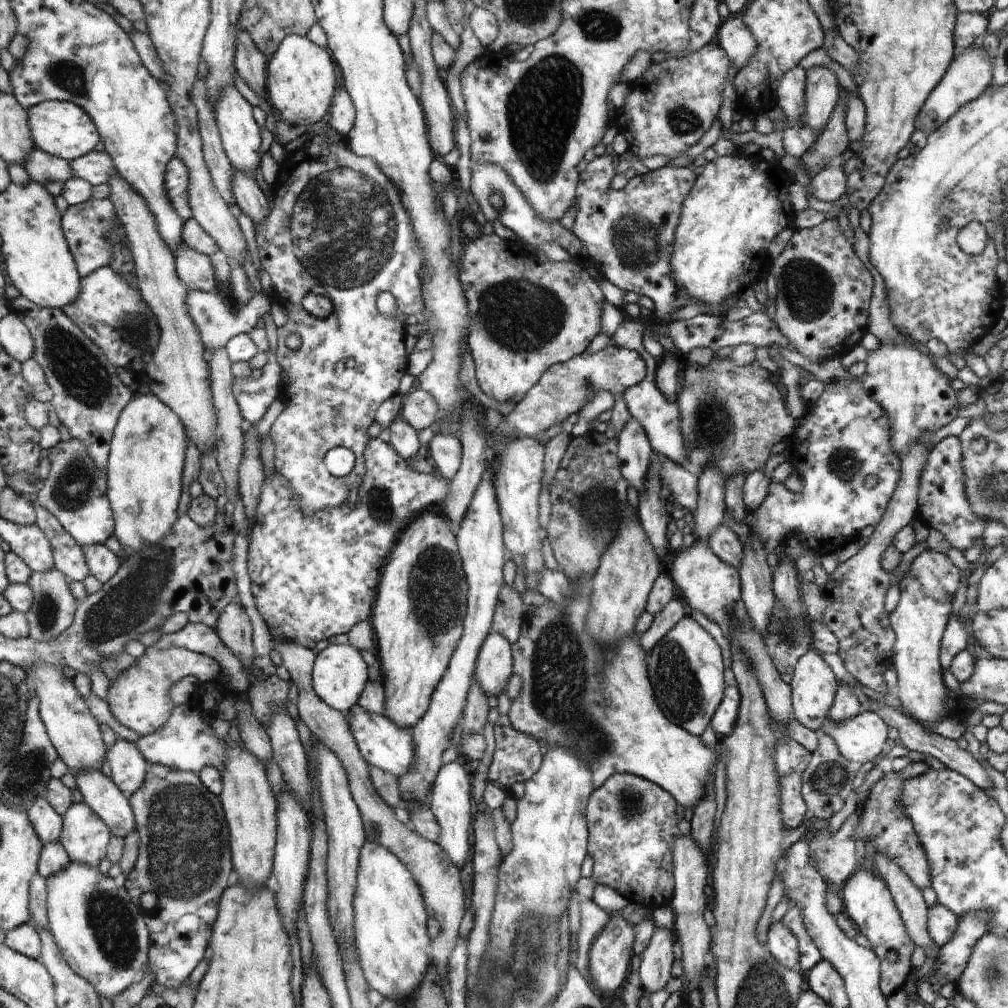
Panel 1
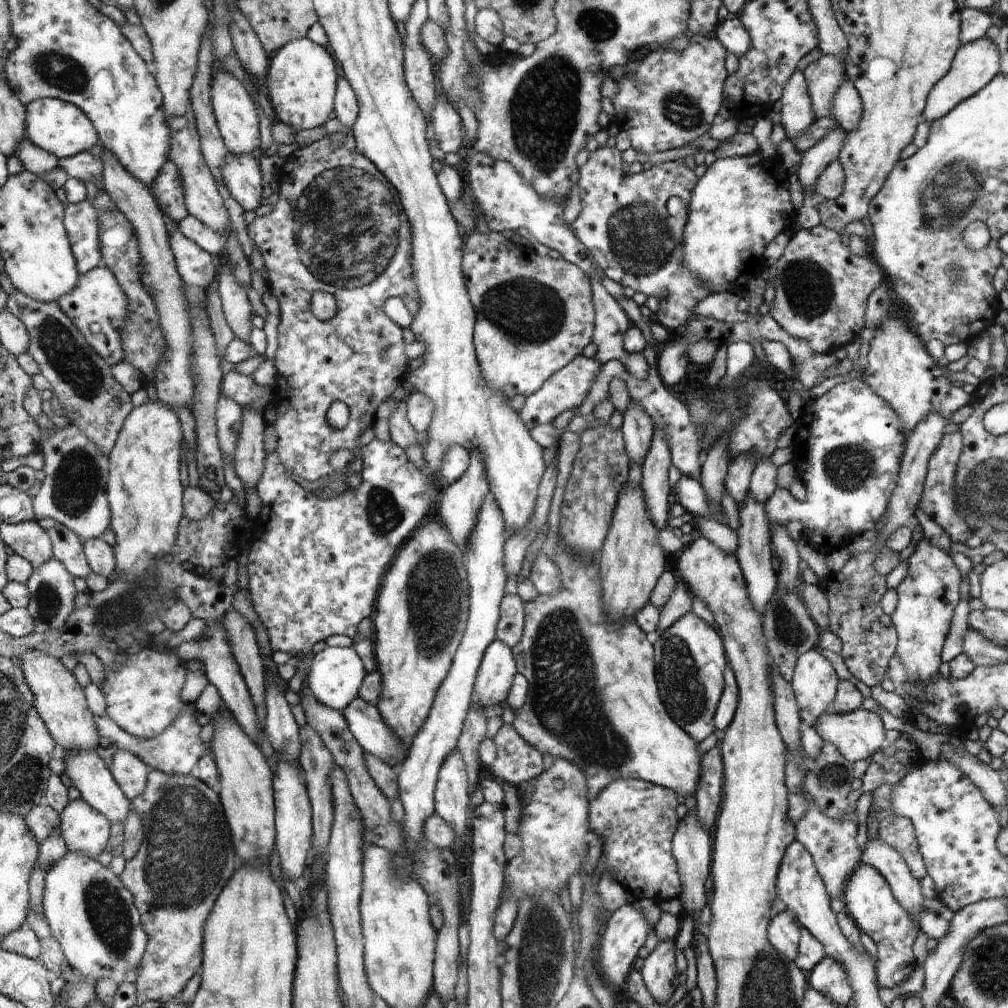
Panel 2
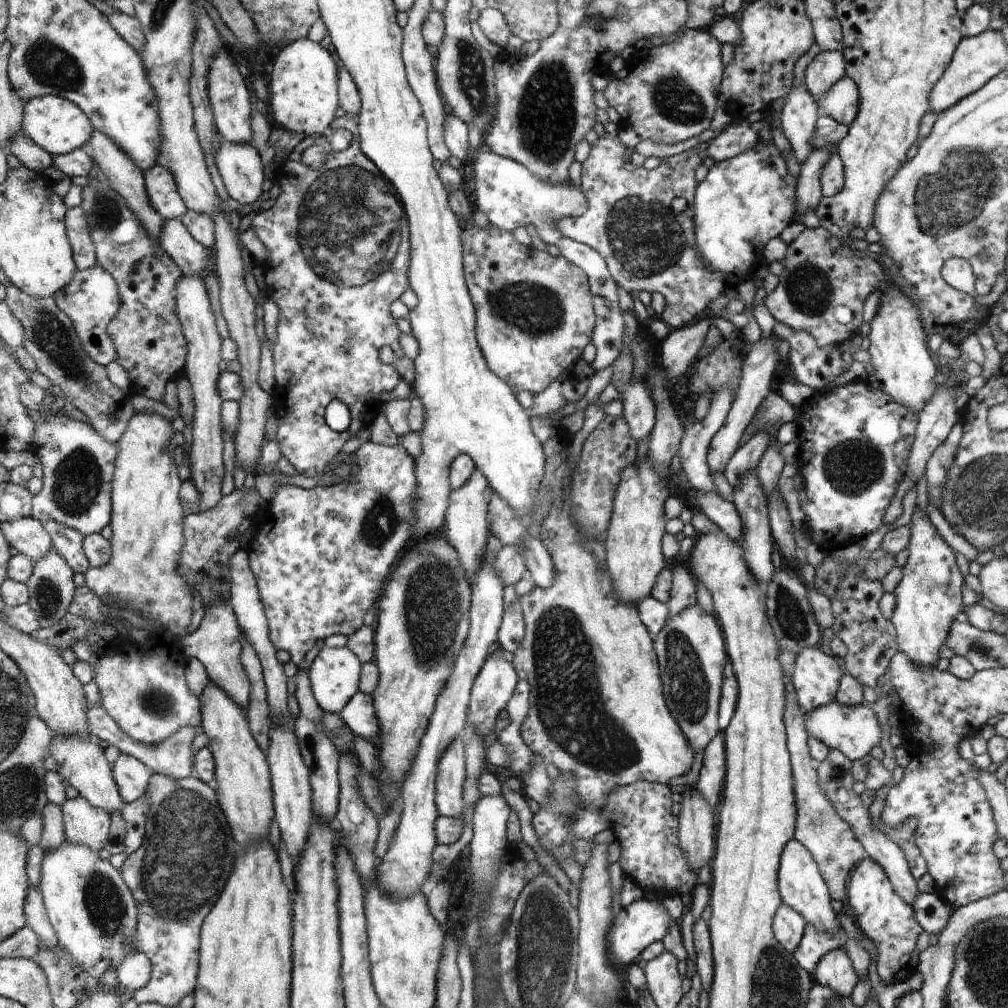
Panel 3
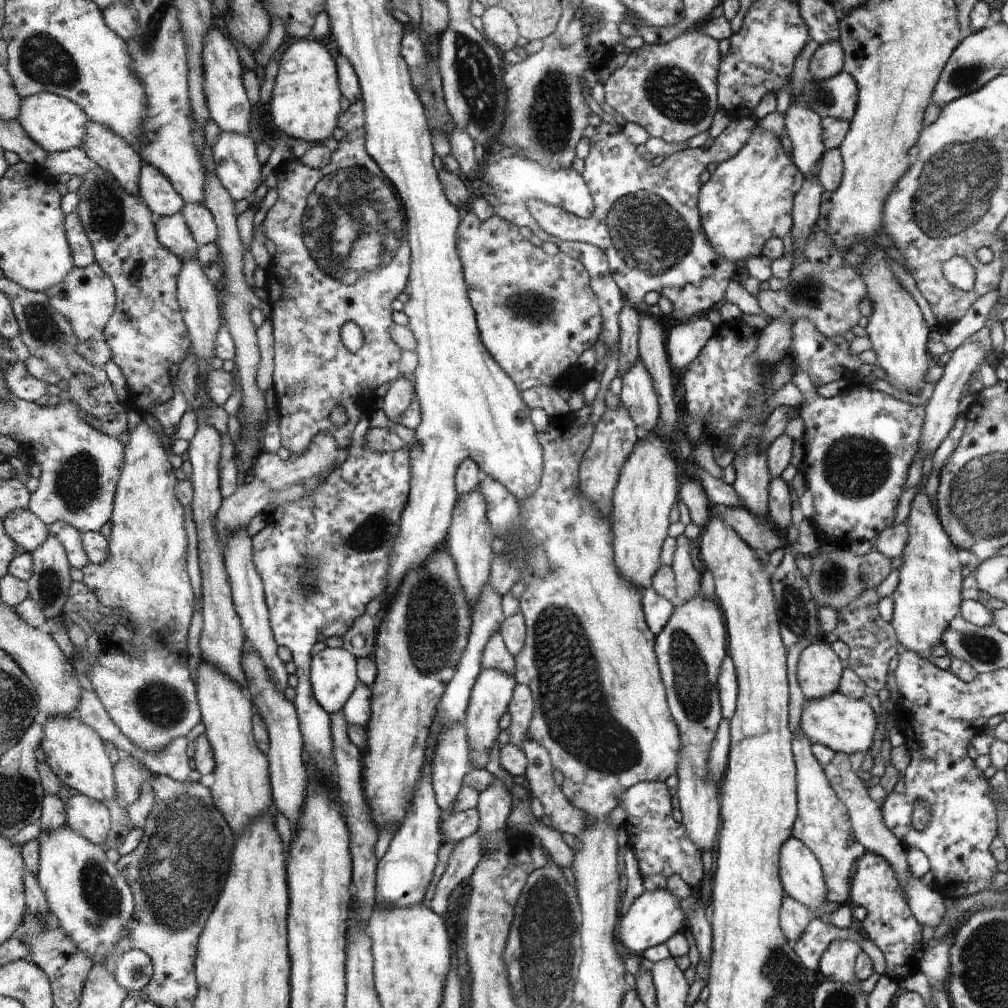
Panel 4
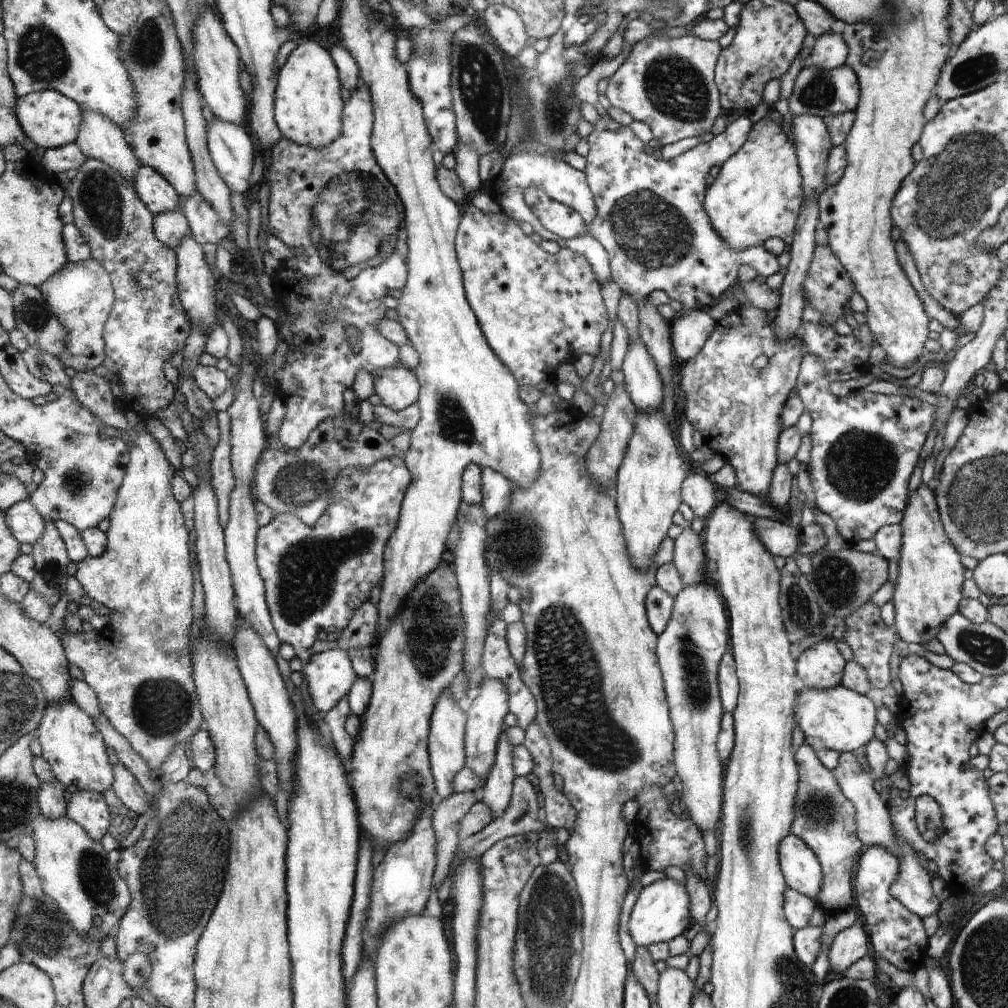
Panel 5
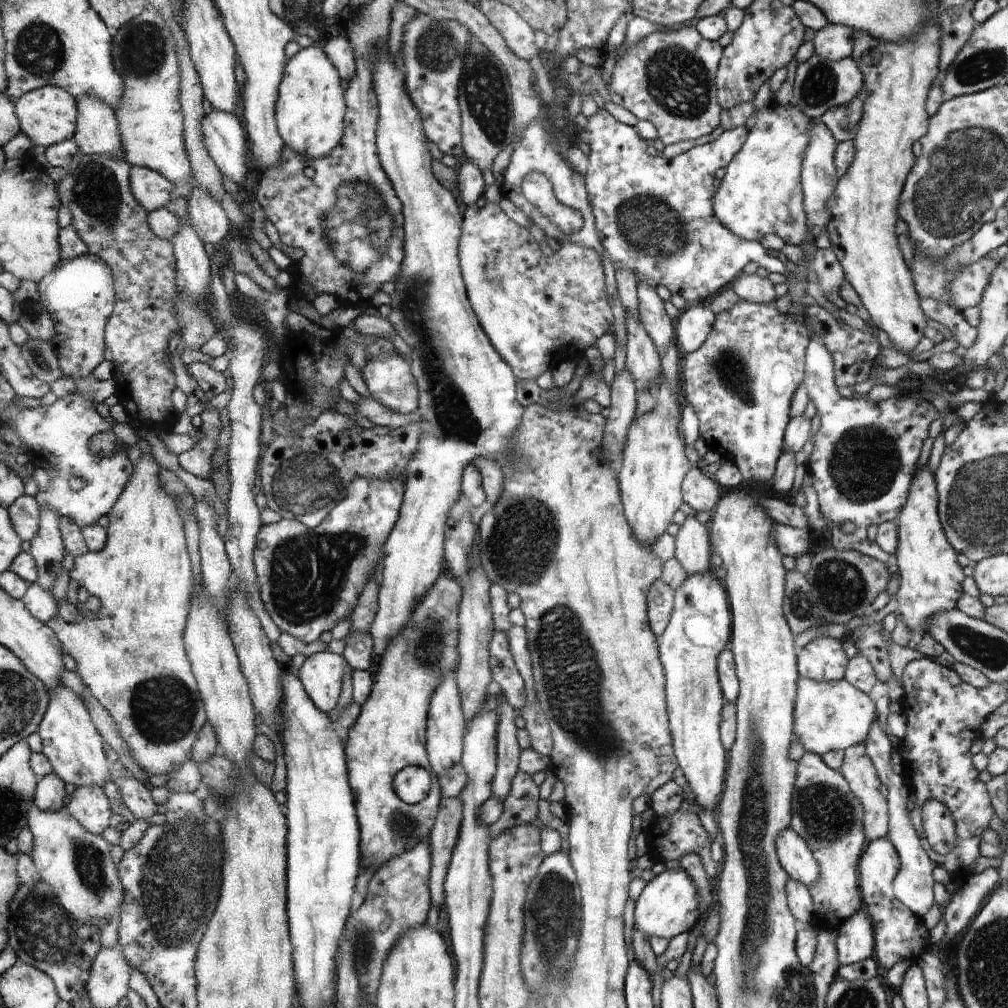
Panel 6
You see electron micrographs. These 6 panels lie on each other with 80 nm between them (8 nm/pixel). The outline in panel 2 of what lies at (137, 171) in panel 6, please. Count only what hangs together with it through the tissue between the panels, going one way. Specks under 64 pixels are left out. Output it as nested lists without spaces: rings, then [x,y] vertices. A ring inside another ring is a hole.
[[[168,160],[159,174],[159,179],[152,184],[151,193],[159,204],[166,219],[180,223],[189,215],[184,201],[184,190],[182,190],[182,176],[178,166]]]

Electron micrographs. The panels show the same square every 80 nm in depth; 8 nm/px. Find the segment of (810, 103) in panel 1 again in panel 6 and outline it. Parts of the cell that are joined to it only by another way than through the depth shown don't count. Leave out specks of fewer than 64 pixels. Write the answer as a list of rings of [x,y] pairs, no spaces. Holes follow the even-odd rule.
[[[828,23],[815,32],[812,38],[815,48],[813,53],[830,61],[850,57],[854,50],[854,33],[853,28],[840,23]]]

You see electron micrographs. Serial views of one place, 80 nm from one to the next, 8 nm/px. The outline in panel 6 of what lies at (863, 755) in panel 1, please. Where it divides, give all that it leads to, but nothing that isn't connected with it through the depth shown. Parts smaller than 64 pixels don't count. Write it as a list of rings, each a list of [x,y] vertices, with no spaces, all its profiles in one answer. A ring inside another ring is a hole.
[[[799,678],[798,698],[795,700],[796,740],[808,753],[822,756],[830,751],[845,751],[855,744],[864,743],[876,716],[875,703],[865,692],[859,691],[846,679],[817,681]]]

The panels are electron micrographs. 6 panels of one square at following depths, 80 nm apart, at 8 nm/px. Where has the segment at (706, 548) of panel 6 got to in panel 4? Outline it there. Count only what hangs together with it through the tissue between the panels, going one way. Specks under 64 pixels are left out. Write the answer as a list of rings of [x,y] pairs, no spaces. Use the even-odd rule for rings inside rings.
[[[684,533],[676,538],[675,551],[672,556],[673,561],[670,563],[677,586],[674,606],[696,596],[700,591],[701,574],[696,570],[696,566],[694,566],[694,562],[690,557],[691,541]]]

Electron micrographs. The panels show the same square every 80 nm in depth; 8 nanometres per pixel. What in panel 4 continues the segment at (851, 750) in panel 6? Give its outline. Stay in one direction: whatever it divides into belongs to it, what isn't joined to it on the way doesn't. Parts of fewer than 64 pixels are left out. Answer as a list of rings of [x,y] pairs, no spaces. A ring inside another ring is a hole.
[[[836,753],[831,763],[823,767],[823,769],[834,792],[840,797],[840,800],[842,800],[848,809],[853,835],[856,837],[856,840],[864,846],[868,852],[875,852],[883,856],[892,865],[899,883],[903,886],[907,876],[910,874],[907,848],[904,846],[904,842],[897,836],[894,836],[892,831],[886,826],[881,806],[868,795],[869,788],[866,787],[864,785],[865,782],[852,771],[849,755],[846,753]]]

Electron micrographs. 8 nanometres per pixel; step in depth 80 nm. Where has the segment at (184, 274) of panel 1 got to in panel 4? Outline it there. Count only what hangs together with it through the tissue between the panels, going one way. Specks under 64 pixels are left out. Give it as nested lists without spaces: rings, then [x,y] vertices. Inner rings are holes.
[[[181,212],[159,217],[156,221],[156,229],[161,244],[175,253],[180,260],[197,256],[198,245]]]

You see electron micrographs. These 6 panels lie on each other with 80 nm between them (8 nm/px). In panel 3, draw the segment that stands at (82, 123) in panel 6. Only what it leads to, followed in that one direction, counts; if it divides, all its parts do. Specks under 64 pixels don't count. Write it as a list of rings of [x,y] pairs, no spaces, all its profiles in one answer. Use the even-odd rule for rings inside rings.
[[[94,128],[94,134],[92,139],[88,142],[90,148],[92,148],[92,158],[100,166],[100,170],[106,175],[109,180],[109,184],[116,192],[123,196],[124,200],[127,200],[127,207],[132,212],[136,213],[140,222],[144,225],[144,228],[157,240],[159,244],[159,236],[162,234],[162,228],[164,228],[164,220],[159,215],[159,212],[154,210],[148,196],[146,189],[145,178],[143,176],[143,169],[136,164],[136,161],[124,150],[119,147],[103,132],[100,132]]]

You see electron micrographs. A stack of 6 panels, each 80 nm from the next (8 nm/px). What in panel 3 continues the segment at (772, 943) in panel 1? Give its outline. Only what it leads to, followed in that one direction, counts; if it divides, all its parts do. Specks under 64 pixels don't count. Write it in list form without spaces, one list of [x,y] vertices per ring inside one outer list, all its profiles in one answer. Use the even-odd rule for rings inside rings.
[[[783,903],[774,918],[775,938],[786,950],[794,952],[806,934],[807,920],[791,906]]]

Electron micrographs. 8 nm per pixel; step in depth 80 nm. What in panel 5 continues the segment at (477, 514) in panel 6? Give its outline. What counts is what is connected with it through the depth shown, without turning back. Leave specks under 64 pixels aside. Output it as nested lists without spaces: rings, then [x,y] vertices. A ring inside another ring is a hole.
[[[482,468],[483,499],[481,509],[489,519],[498,516],[507,506],[511,497],[511,482],[497,470]]]

